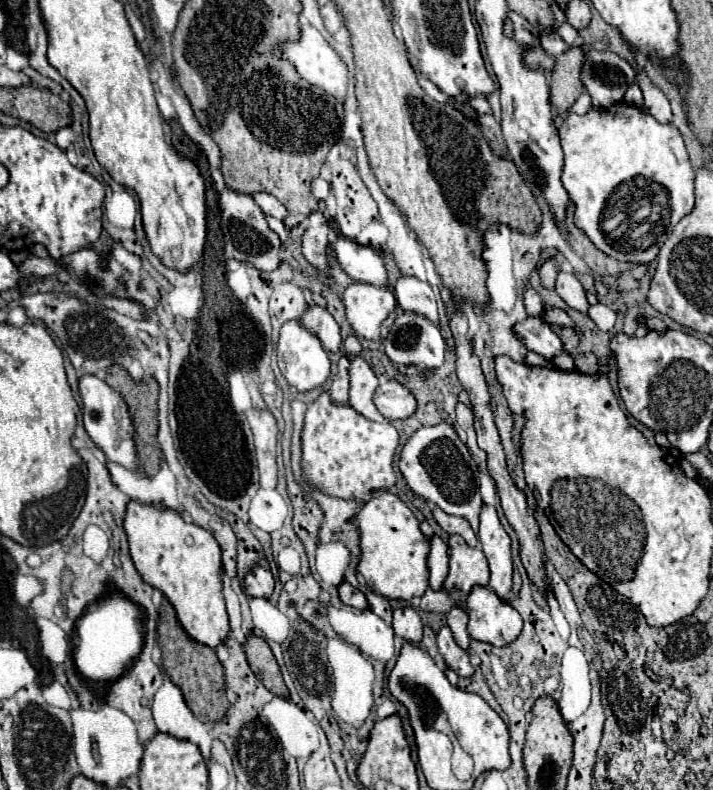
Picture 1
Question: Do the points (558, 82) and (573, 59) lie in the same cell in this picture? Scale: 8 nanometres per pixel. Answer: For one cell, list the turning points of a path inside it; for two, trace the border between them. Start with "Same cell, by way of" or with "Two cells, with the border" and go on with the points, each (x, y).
Same cell, by way of (561, 69)

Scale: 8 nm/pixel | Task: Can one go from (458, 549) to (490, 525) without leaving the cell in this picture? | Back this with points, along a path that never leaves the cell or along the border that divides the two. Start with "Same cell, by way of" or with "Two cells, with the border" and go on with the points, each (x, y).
Two cells, with the border (479, 546), (483, 550), (484, 556), (487, 558), (488, 561), (490, 571), (490, 579), (488, 582), (488, 586)

